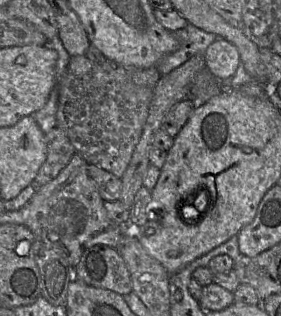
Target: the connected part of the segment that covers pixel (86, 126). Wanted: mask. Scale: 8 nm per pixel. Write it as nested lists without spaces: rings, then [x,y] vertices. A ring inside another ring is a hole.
[[[86,55],[73,56],[69,60],[66,73],[59,86],[57,126],[65,132],[76,152],[87,163],[96,165],[121,178],[140,140],[154,88],[161,77],[156,66],[138,68],[120,65],[110,60],[96,64]]]

